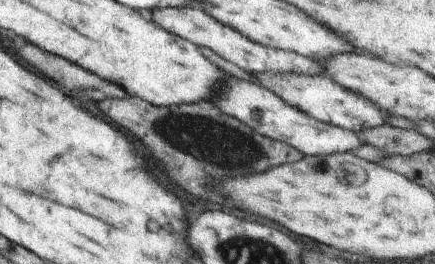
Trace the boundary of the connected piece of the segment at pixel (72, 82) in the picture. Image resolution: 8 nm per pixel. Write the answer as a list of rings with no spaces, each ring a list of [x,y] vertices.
[[[23,45],[17,51],[39,75],[53,79],[59,83],[63,89],[95,89],[101,91],[107,97],[125,97],[125,93],[119,91],[117,85],[103,83],[101,79],[95,79],[95,75],[89,75],[87,71],[77,69],[77,65],[65,63],[63,59],[57,59],[53,55],[47,55],[45,51],[33,47],[33,45]]]

